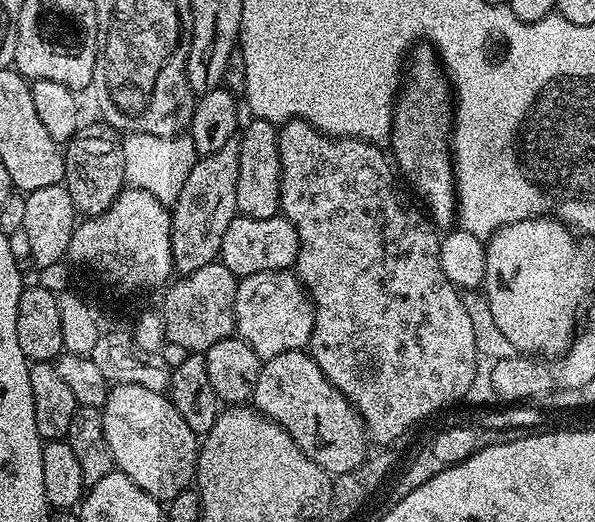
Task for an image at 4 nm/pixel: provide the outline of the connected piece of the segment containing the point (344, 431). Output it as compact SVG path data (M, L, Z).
M306 350L277 353L277 357L264 362L261 377L257 377L253 406L256 411L261 412L274 423L280 423L289 433L289 437L297 441L297 449L301 449L301 453L305 453L309 461L321 465L321 469L325 469L332 477L356 471L369 458L369 452L367 452L369 440L363 418L355 412L351 402L329 381L329 377L321 373L317 361Z

